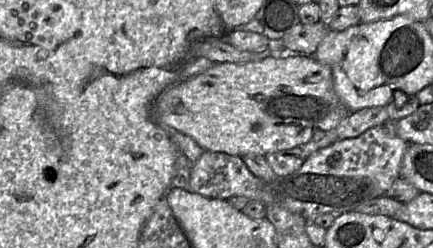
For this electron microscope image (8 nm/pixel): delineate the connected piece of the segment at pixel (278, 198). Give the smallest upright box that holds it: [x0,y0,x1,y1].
[187,121,409,222]

